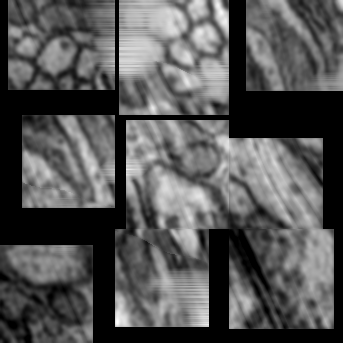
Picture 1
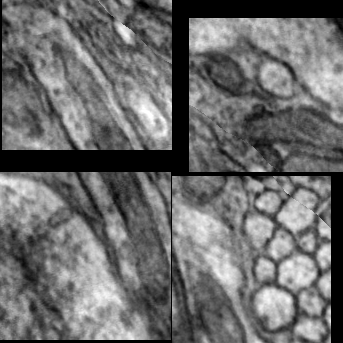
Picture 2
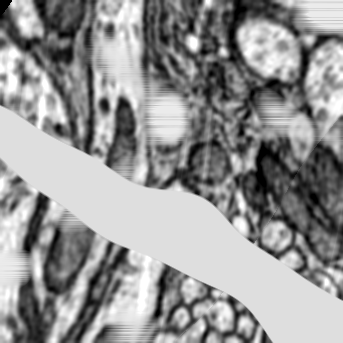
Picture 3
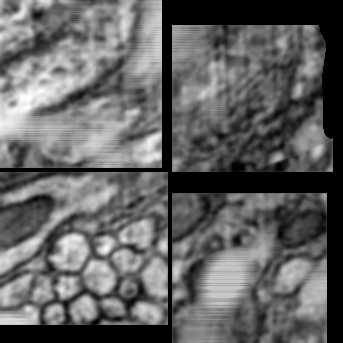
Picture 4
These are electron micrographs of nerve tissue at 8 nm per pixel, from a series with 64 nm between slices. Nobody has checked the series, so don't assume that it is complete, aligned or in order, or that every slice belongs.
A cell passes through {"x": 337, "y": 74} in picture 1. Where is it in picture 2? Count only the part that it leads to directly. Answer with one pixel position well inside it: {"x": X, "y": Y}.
{"x": 141, "y": 104}

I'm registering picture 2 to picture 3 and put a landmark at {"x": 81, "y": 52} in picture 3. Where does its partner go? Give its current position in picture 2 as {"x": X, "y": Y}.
{"x": 50, "y": 123}

